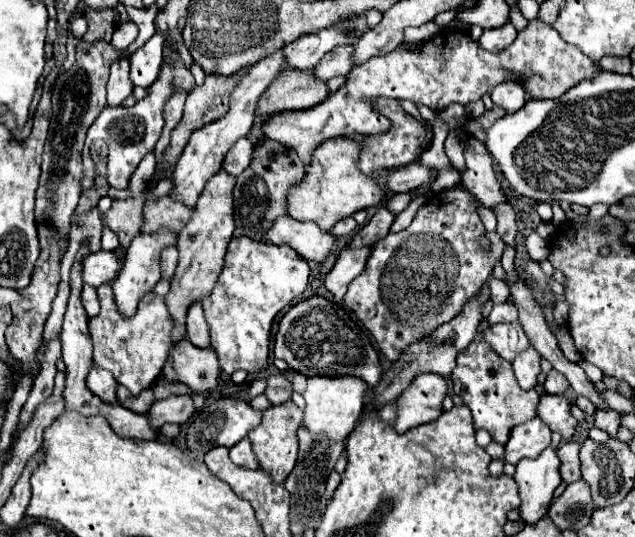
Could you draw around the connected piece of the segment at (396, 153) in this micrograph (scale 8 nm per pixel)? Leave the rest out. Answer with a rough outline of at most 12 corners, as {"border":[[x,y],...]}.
{"border":[[375,100],[393,122],[363,140],[359,168],[407,166],[431,144],[431,130],[397,100]]}

